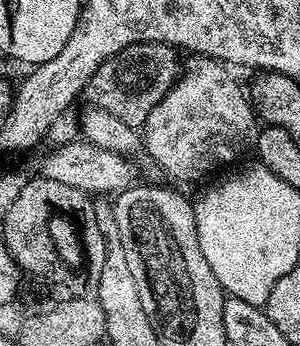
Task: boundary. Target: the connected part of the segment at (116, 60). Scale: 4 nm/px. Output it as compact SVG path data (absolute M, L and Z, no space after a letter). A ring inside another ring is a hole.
M139 43L127 46L95 70L84 87L83 98L87 100L87 104L106 109L131 128L143 128L150 110L164 100L166 93L182 73L178 55L179 52L167 43Z

